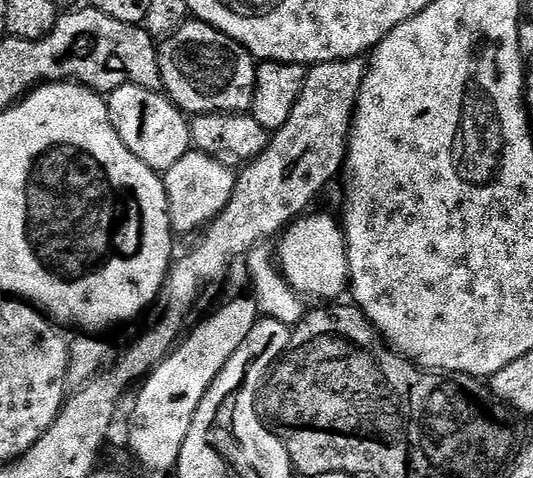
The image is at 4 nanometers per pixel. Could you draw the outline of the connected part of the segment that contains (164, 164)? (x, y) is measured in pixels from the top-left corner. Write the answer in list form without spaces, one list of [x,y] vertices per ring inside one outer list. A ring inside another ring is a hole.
[[[125,82],[122,87],[107,93],[106,103],[110,122],[118,130],[118,138],[146,166],[161,174],[167,172],[178,158],[182,158],[192,148],[192,135],[188,129],[189,117],[181,112],[163,91],[156,88],[143,88]]]

